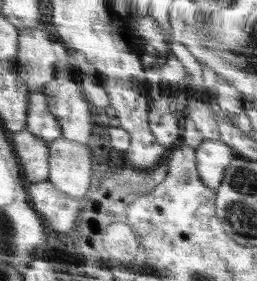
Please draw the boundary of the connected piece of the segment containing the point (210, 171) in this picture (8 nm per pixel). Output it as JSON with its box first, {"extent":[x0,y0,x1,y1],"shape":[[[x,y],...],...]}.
{"extent":[197,139,239,191],"shape":[[[205,139],[198,148],[197,156],[198,169],[204,183],[207,184],[209,188],[218,191],[218,188],[224,183],[224,178],[227,176],[231,163],[239,156],[239,154],[222,139]]]}

